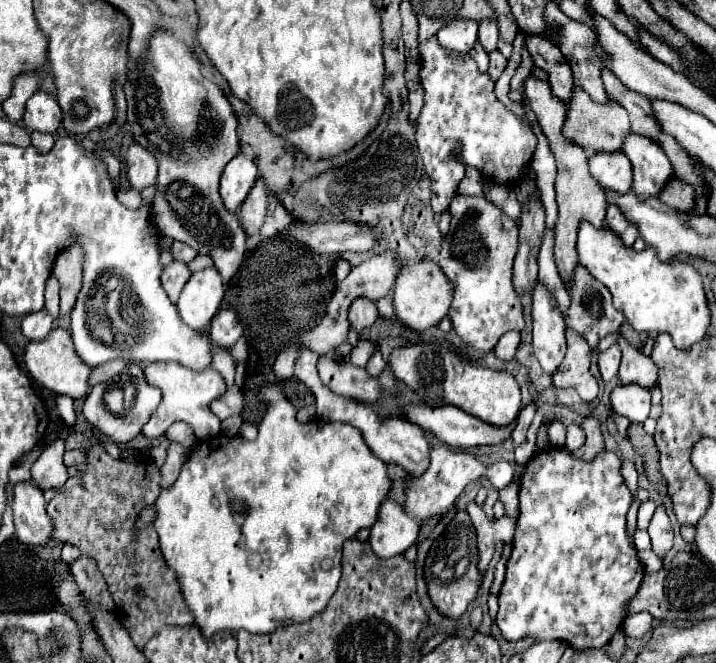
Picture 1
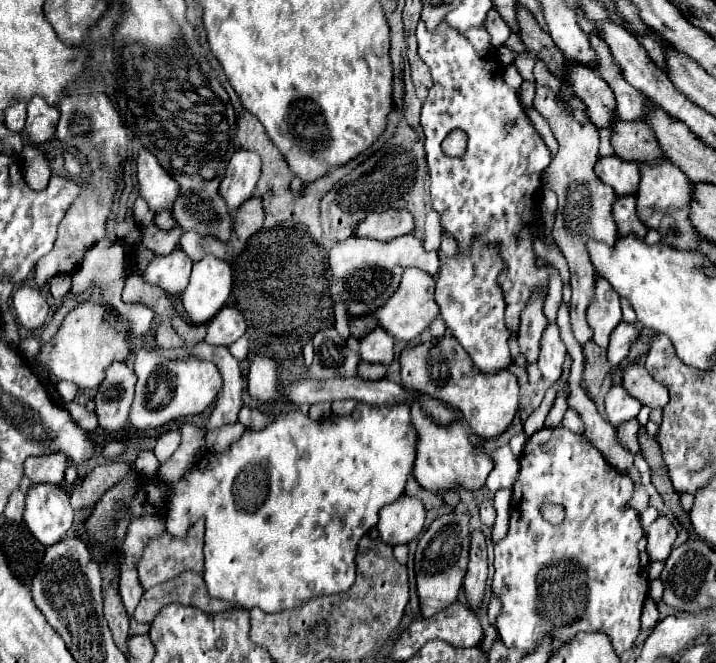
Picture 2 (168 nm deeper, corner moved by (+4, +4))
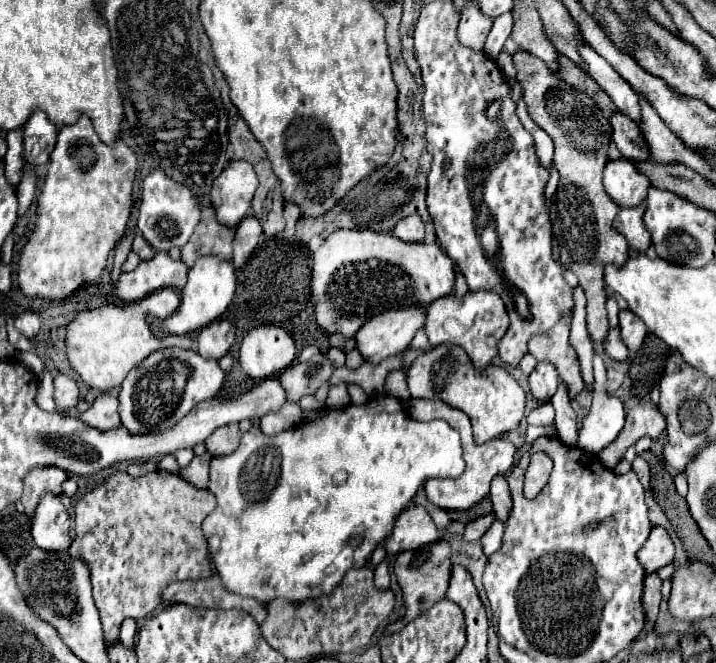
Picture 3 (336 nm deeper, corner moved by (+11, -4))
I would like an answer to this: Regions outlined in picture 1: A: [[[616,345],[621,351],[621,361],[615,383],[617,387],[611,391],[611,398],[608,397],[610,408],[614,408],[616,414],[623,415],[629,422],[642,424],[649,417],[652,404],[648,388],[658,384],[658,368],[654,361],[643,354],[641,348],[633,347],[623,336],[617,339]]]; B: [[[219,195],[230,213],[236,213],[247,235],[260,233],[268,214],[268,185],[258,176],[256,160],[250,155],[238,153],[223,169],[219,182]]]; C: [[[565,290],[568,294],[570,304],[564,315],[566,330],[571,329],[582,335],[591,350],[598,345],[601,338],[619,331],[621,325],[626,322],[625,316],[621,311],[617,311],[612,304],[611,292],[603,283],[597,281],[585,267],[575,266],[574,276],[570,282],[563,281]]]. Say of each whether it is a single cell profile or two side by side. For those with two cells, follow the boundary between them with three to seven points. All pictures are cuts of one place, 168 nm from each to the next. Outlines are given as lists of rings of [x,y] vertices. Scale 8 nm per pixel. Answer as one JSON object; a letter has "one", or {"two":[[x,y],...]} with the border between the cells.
{"A":{"two":[[617,383],[634,383],[647,388]]},"B":{"two":[[259,177],[246,195],[236,212]]},"C":"one"}

